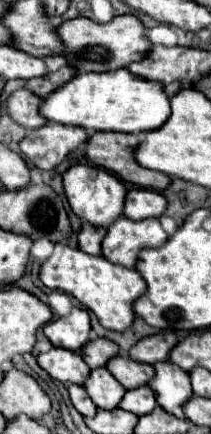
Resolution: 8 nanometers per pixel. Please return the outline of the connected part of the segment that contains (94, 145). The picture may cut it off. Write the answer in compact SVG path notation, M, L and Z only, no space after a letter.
M95 132L87 142L87 158L105 170L111 170L119 178L151 190L165 190L171 178L163 172L143 168L135 160L135 150L139 146L137 134L123 132Z

